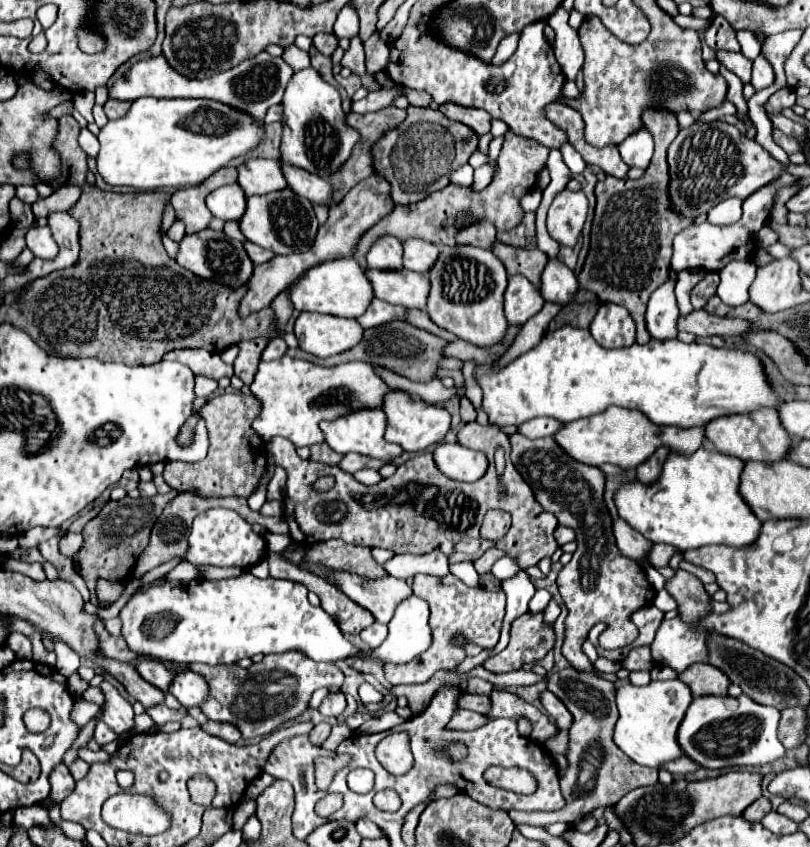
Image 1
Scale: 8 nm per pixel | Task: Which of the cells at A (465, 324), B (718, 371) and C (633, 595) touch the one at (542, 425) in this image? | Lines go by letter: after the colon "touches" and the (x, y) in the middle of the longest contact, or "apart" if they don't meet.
A: apart
B: touches (542, 416)
C: touches (534, 439)

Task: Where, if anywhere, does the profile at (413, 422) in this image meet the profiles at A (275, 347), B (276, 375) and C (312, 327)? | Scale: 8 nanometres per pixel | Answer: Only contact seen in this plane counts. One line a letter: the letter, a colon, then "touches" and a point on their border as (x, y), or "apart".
A: apart
B: touches (385, 398)
C: apart

